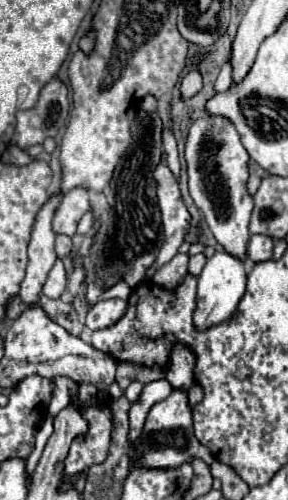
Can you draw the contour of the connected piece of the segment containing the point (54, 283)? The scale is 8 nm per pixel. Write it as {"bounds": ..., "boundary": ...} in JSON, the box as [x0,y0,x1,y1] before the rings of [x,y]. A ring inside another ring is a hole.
{"bounds":[43,259,65,299],"boundary":[[[57,259],[57,263],[53,265],[53,269],[51,269],[51,273],[49,273],[49,277],[47,277],[47,283],[43,285],[43,295],[47,295],[49,299],[59,299],[61,295],[63,295],[63,291],[65,291],[65,267],[63,267],[63,263]]]}

